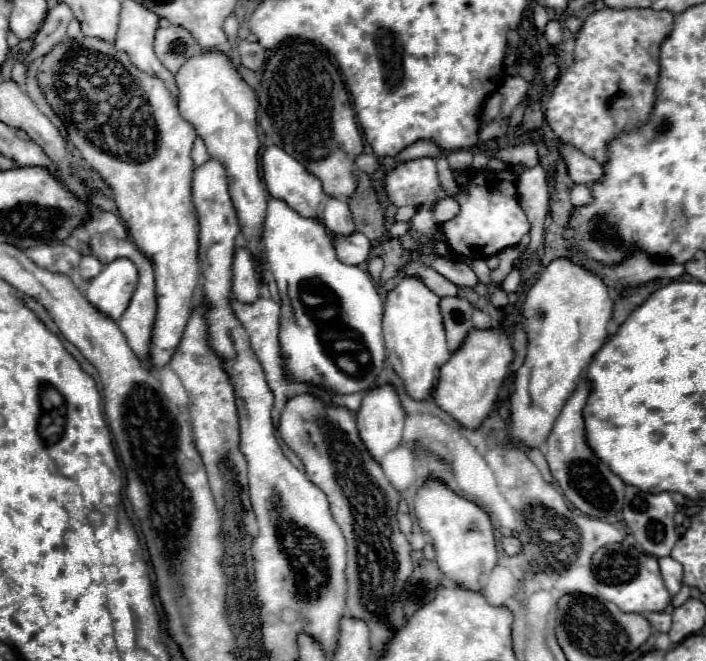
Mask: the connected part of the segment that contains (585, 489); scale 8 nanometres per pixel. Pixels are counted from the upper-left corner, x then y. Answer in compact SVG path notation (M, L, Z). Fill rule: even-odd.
M586 380L580 382L580 386L572 392L572 396L566 400L560 416L554 422L554 428L548 436L548 452L546 460L550 464L550 472L558 486L562 488L564 496L584 514L590 514L594 518L606 518L616 516L622 510L624 504L624 482L592 452L586 430L584 430L584 416L582 408L586 404L590 392L590 384Z

